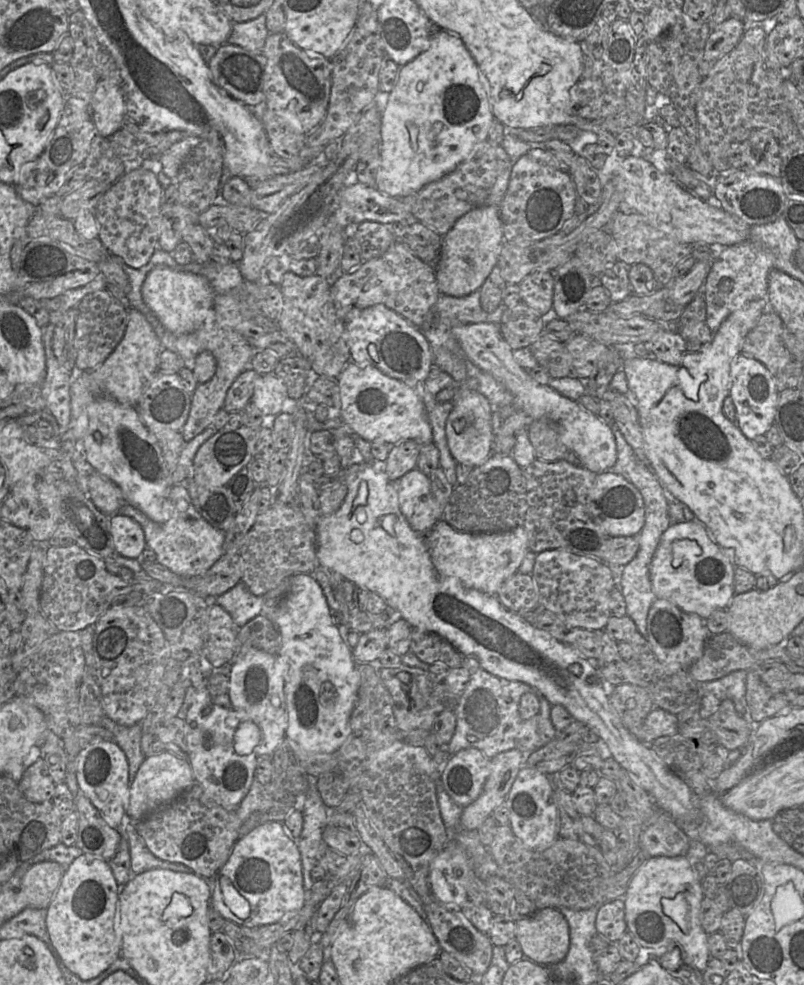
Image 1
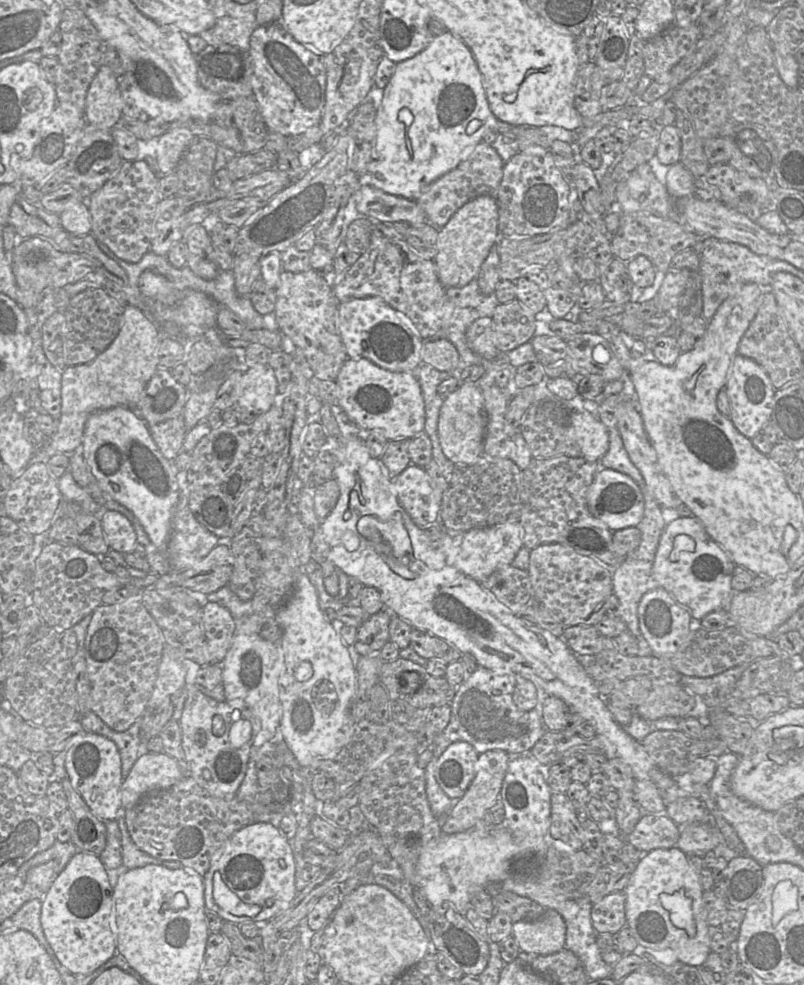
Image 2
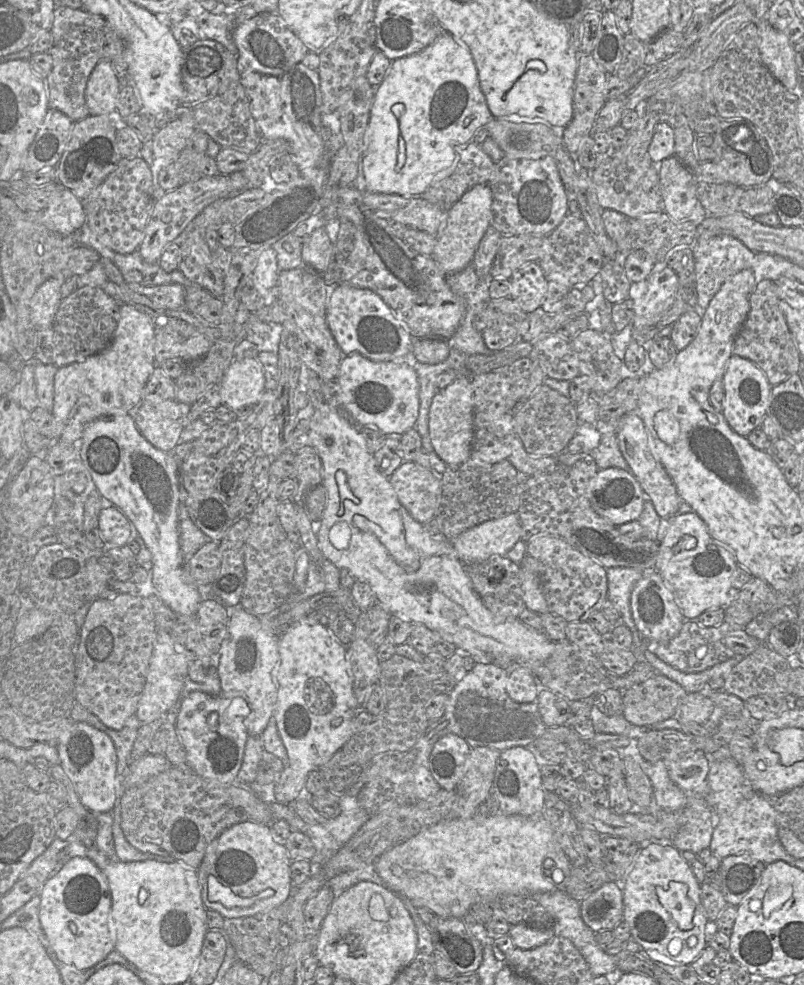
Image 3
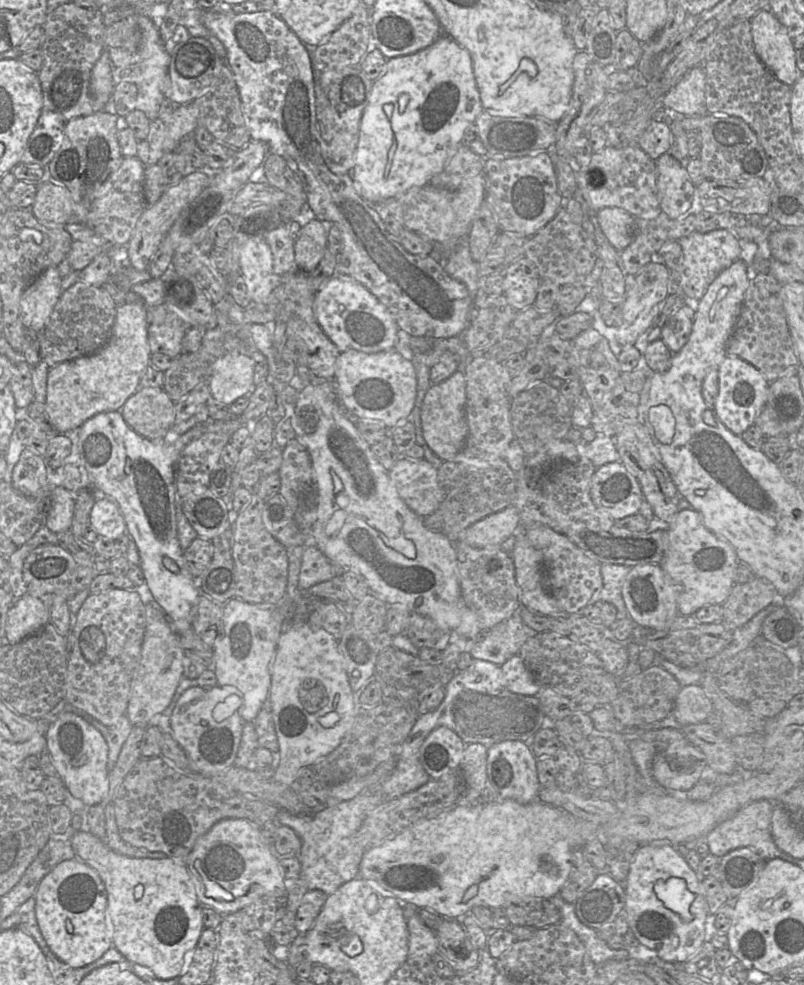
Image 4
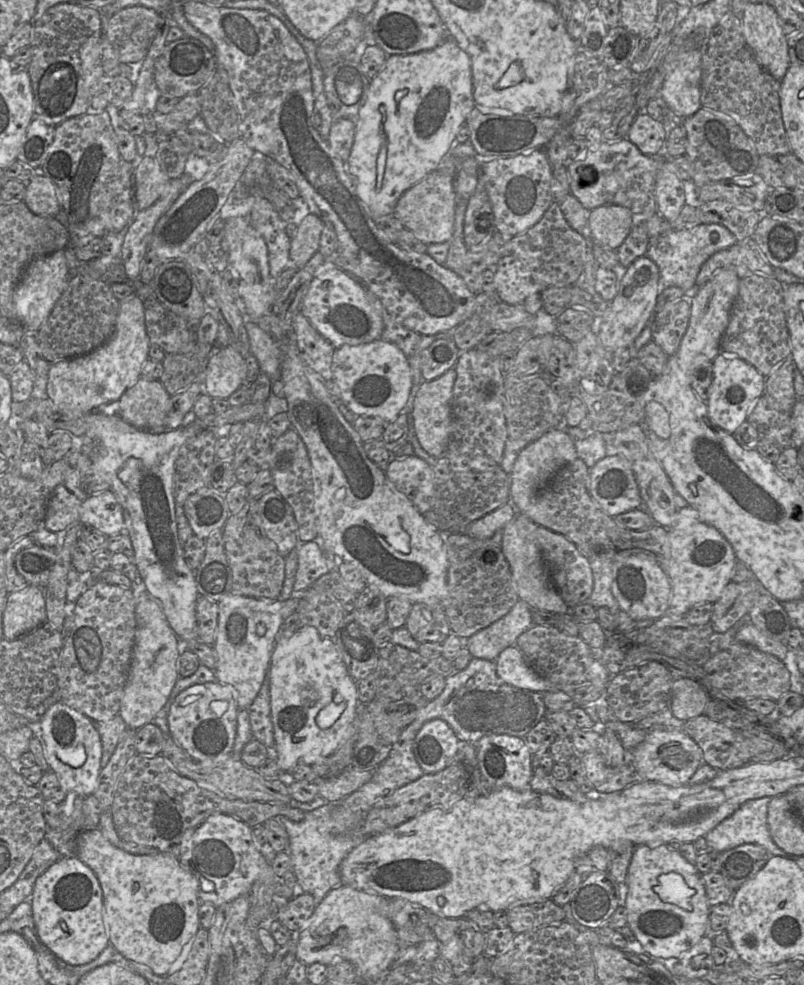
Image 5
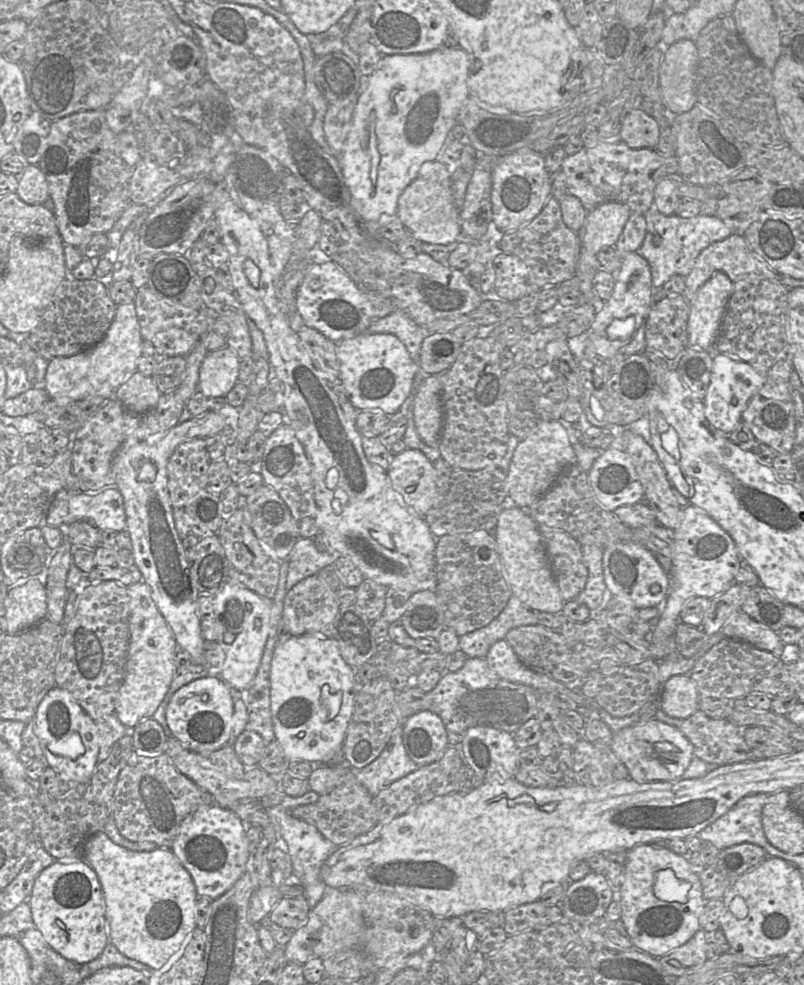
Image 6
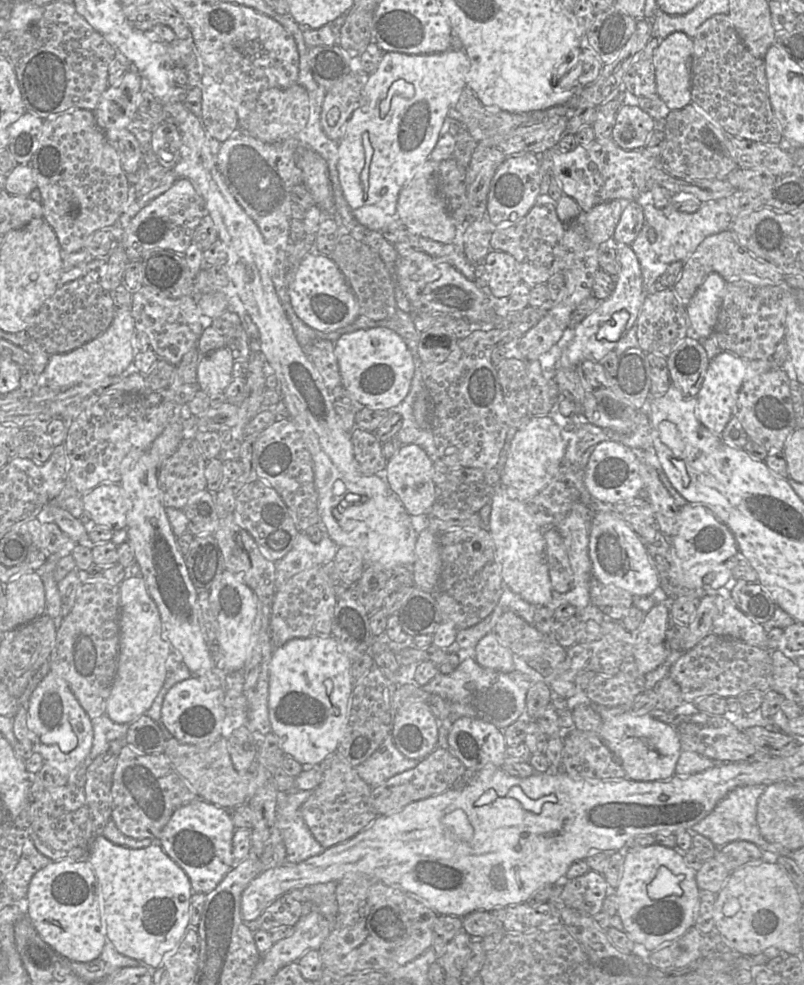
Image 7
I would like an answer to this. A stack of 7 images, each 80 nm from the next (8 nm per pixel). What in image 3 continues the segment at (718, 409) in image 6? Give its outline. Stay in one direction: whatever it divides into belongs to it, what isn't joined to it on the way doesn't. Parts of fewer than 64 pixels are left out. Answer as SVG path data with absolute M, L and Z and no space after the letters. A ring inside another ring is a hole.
M732 355L727 362L722 382L724 397L721 413L735 433L747 437L753 430L760 428L763 419L768 414L773 386L754 363L735 355Z

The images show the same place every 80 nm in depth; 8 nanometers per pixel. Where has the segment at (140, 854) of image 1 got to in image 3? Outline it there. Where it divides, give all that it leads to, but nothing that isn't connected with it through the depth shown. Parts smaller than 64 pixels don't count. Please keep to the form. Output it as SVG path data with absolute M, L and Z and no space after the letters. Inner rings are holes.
M117 797L111 811L113 818L112 834L117 859L122 862L155 860L162 863L177 863L177 860L173 857L142 852L127 841L121 828L120 798Z

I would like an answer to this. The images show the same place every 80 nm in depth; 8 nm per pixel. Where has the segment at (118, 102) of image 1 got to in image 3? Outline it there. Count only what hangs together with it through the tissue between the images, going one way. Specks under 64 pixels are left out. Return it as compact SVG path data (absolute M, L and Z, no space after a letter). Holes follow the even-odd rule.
M100 61L87 83L86 103L91 116L114 117L120 84L111 63Z

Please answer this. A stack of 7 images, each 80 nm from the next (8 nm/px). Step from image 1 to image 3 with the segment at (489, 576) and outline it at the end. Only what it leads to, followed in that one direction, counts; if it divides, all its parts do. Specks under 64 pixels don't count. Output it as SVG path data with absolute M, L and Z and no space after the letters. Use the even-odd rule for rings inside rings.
M517 513L480 523L451 543L463 563L487 560L493 556L506 556L521 540L521 526Z

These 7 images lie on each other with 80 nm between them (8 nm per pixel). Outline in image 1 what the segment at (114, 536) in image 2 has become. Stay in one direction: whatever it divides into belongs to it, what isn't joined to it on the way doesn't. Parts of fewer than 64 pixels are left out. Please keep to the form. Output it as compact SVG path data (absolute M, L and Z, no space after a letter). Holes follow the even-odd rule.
M121 513L108 516L115 552L137 559L146 548L144 531L140 524Z

